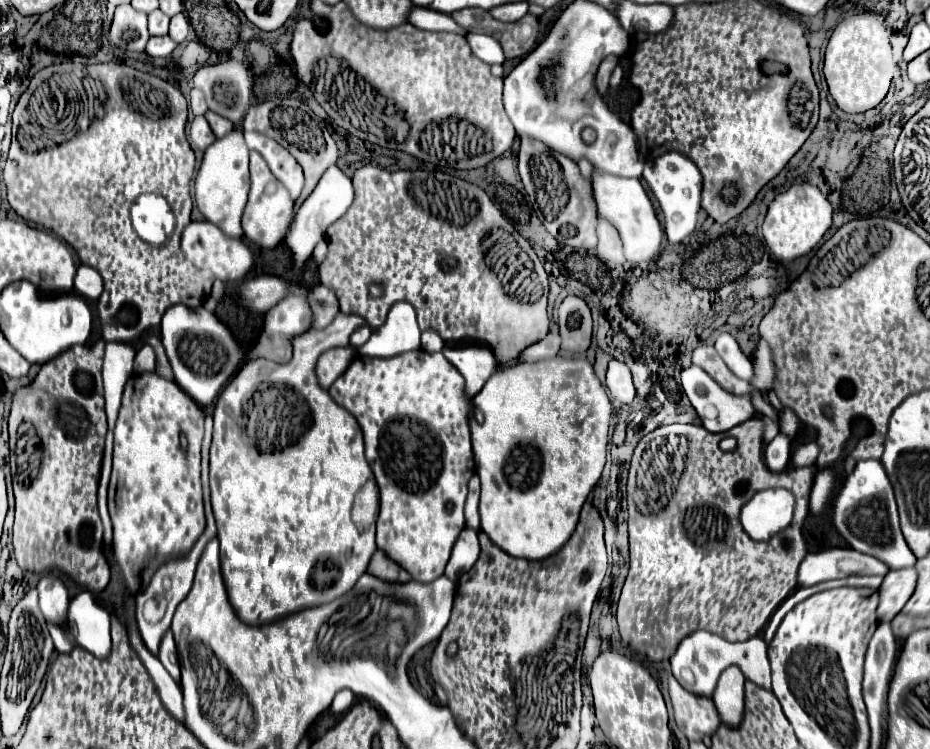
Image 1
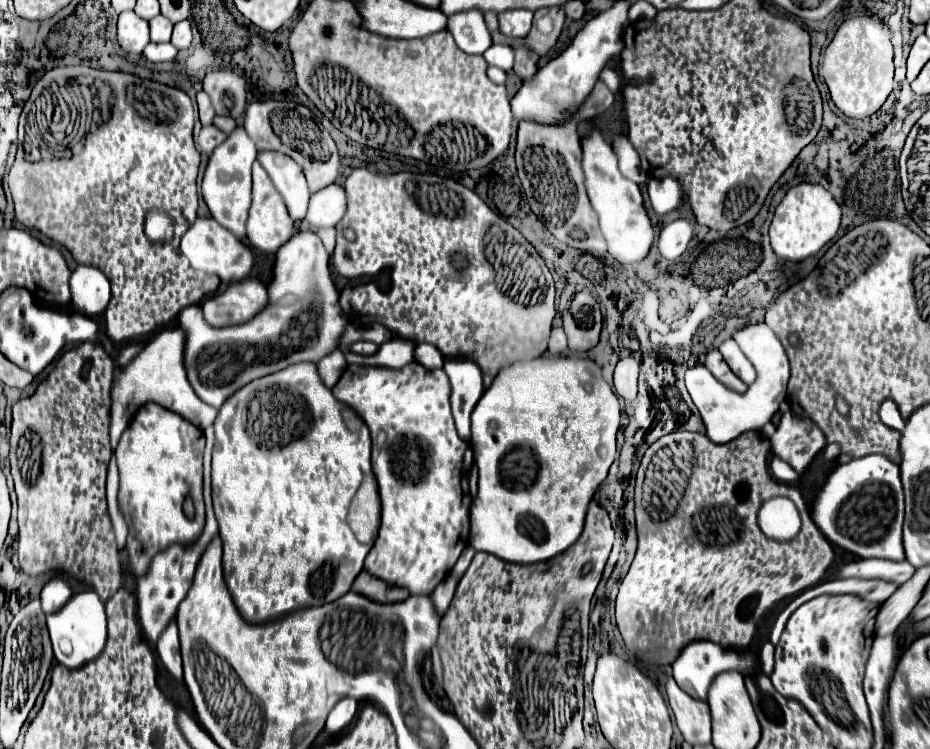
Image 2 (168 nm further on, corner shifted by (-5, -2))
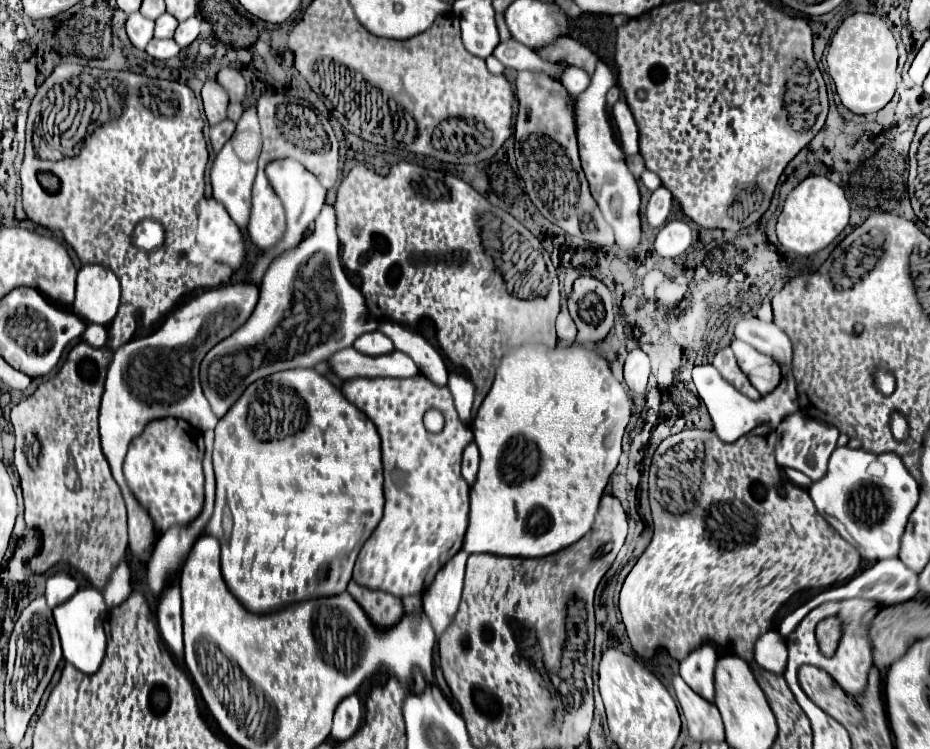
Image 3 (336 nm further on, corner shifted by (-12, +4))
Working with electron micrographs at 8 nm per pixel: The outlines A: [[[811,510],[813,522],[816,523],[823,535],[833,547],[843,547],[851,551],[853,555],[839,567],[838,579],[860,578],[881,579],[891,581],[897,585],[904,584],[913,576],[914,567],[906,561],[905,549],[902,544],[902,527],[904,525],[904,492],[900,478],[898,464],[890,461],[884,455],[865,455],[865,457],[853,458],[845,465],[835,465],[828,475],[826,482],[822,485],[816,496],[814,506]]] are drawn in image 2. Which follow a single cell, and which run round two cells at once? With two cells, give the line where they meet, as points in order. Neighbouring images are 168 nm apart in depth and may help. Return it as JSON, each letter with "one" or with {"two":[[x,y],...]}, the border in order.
{"A":{"two":[[853,558],[880,557],[905,561]]}}

